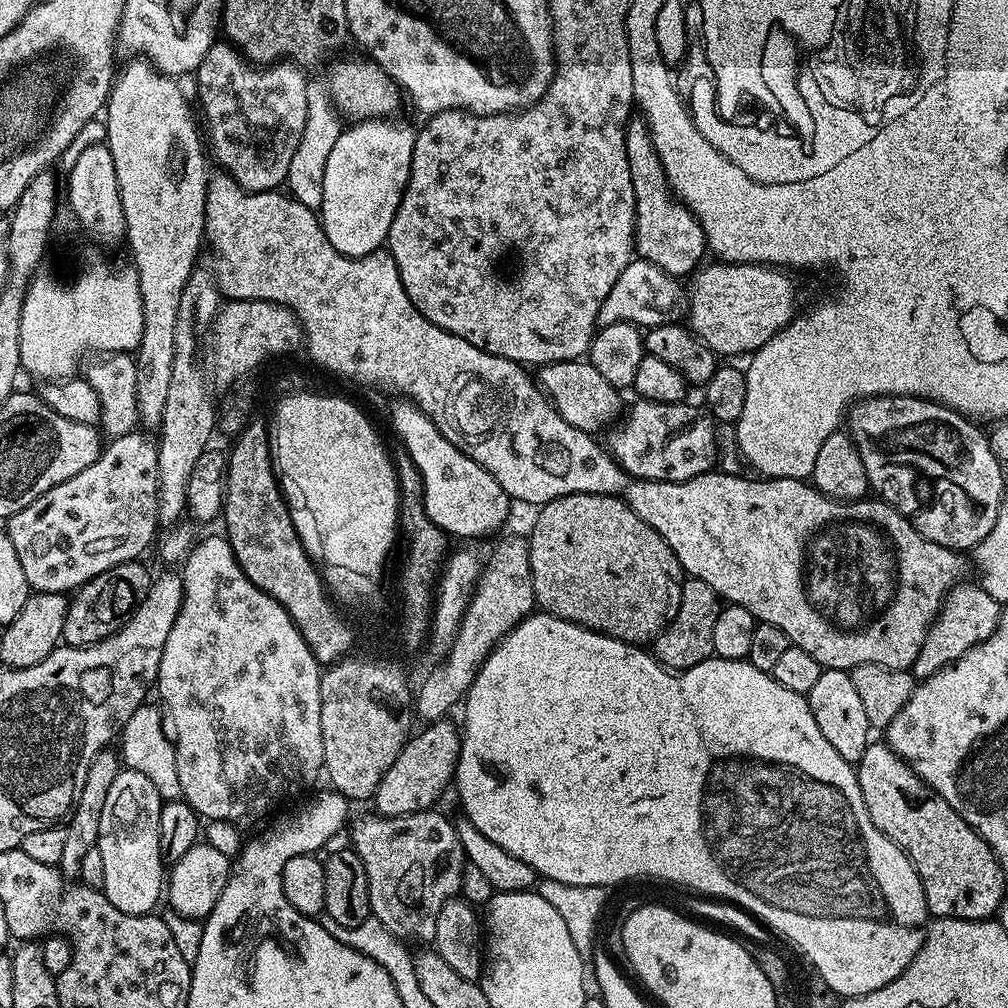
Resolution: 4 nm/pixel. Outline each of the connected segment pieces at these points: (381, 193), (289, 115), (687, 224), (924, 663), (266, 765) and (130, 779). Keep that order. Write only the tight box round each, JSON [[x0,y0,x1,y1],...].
[[318,119,416,256],[195,42,310,192],[630,162,706,278],[910,582,1003,679],[155,535,324,830],[96,770,166,916]]

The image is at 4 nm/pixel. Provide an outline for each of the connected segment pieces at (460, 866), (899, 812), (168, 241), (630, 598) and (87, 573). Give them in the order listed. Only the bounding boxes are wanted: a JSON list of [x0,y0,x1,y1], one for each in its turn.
[[351,810,466,942],[858,746,1006,920],[106,58,210,430],[526,492,682,646],[6,430,158,593]]

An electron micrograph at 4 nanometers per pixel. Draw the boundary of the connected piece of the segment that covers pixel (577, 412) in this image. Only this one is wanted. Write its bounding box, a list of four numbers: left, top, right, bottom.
[538,359,621,434]

